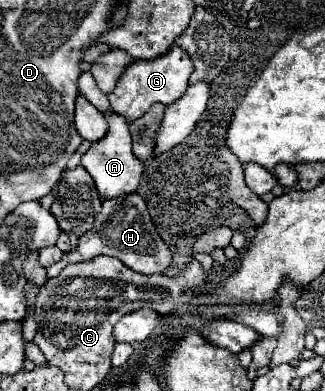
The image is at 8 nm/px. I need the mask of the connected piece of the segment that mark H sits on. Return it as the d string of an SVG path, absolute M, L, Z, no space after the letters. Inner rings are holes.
M124 195L122 199L114 199L108 201L108 209L102 209L100 215L94 221L94 229L86 235L80 237L76 253L64 253L62 261L58 261L56 265L50 265L46 269L46 279L56 277L64 265L68 263L80 263L80 261L90 261L98 255L110 255L120 259L124 265L128 265L132 271L144 273L144 275L154 275L154 273L164 273L164 269L172 263L172 253L168 249L168 245L162 241L162 237L158 235L148 207L144 203L144 199L140 195Z

